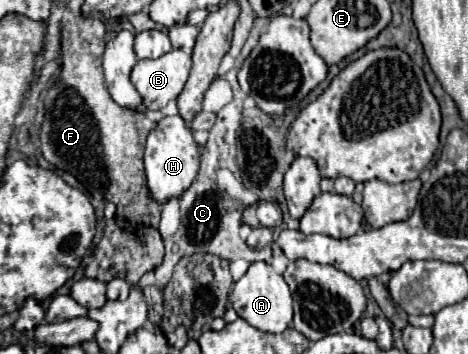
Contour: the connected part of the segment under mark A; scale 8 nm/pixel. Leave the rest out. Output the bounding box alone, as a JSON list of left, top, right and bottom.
[230,262,292,332]

